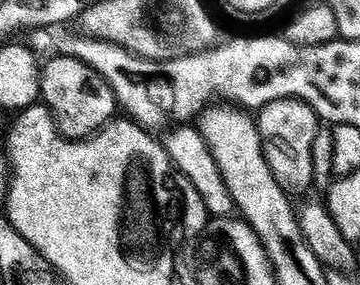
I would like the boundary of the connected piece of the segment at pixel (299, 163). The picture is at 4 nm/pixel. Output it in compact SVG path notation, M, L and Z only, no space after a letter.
M281 98L272 100L257 111L256 121L264 160L268 160L272 176L276 176L276 184L280 184L283 192L291 196L311 189L314 186L312 144L316 144L316 132L320 125L318 113L307 102L301 102L298 98Z

